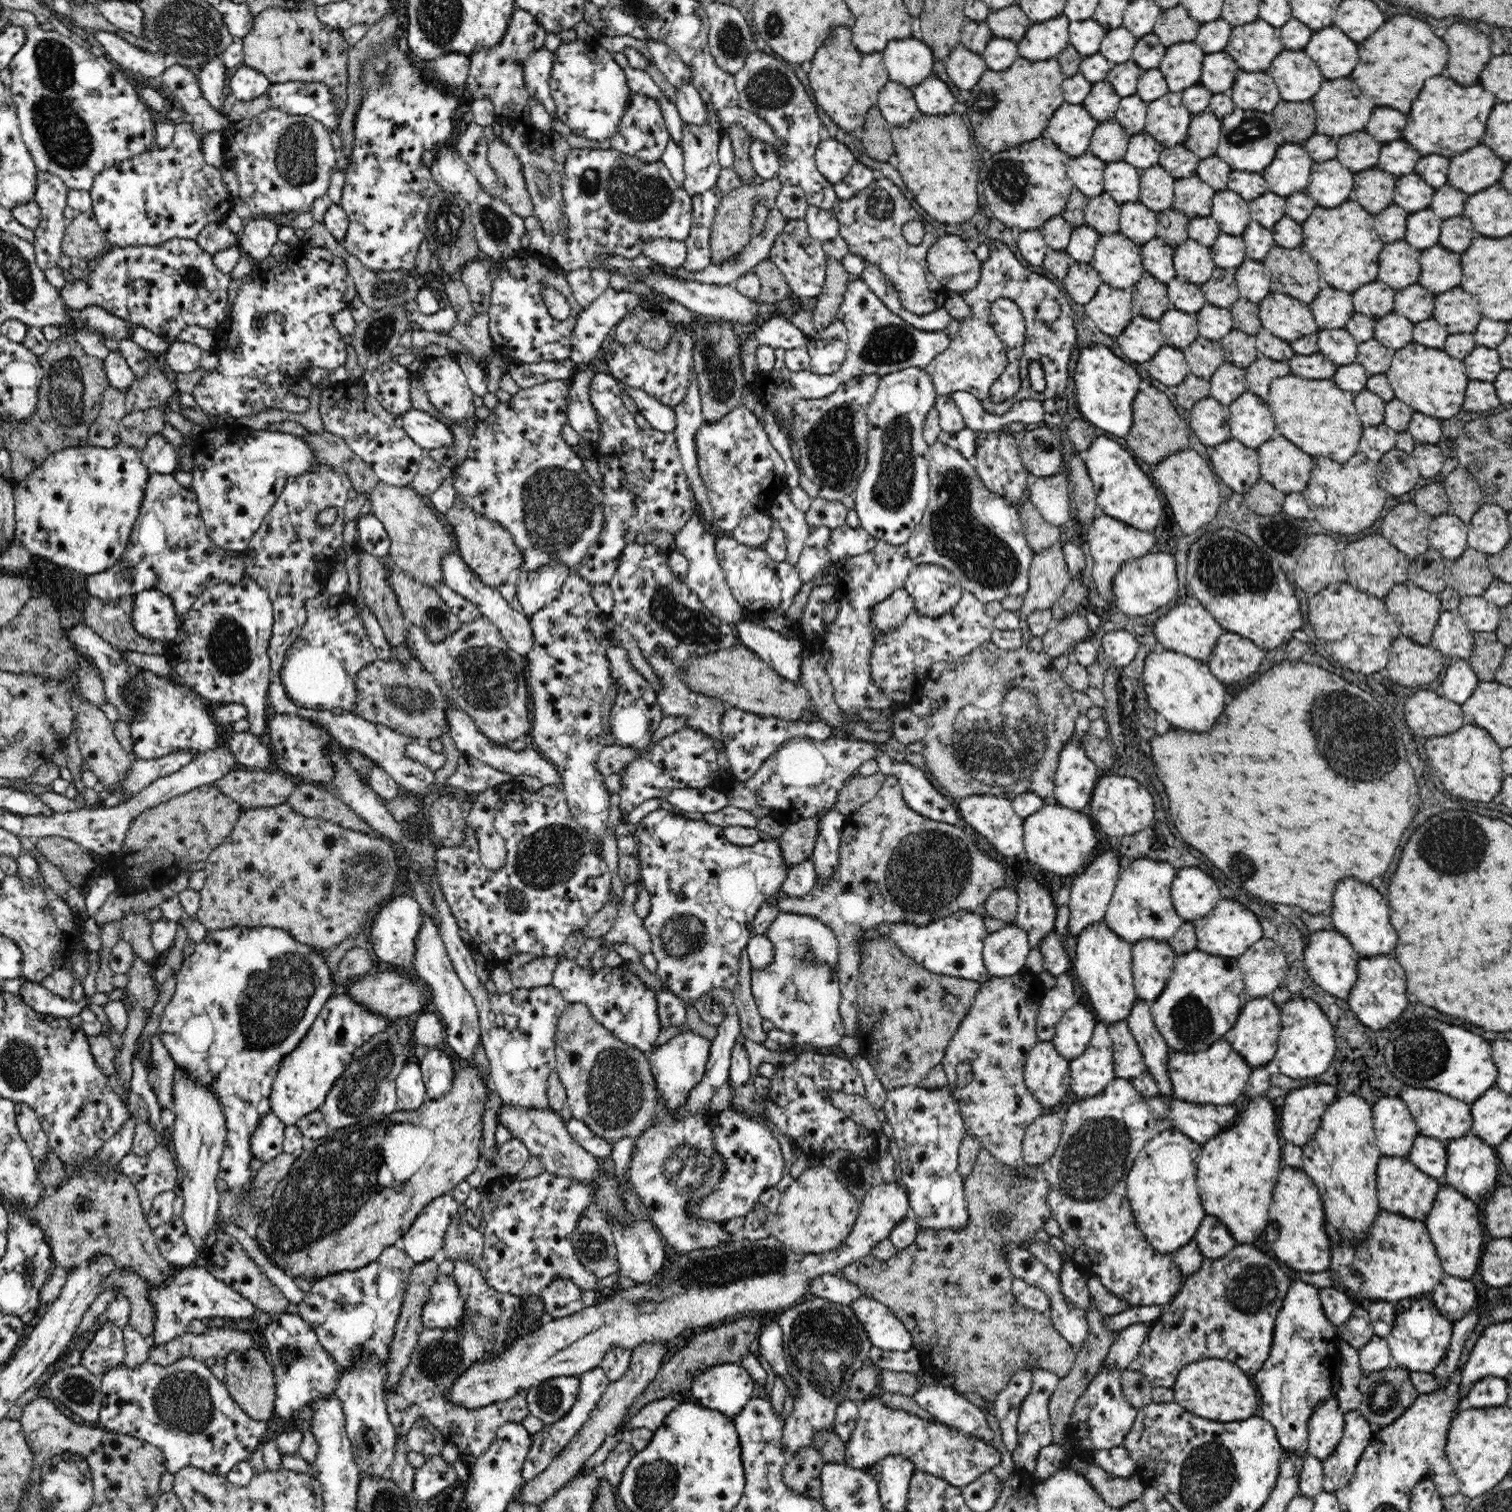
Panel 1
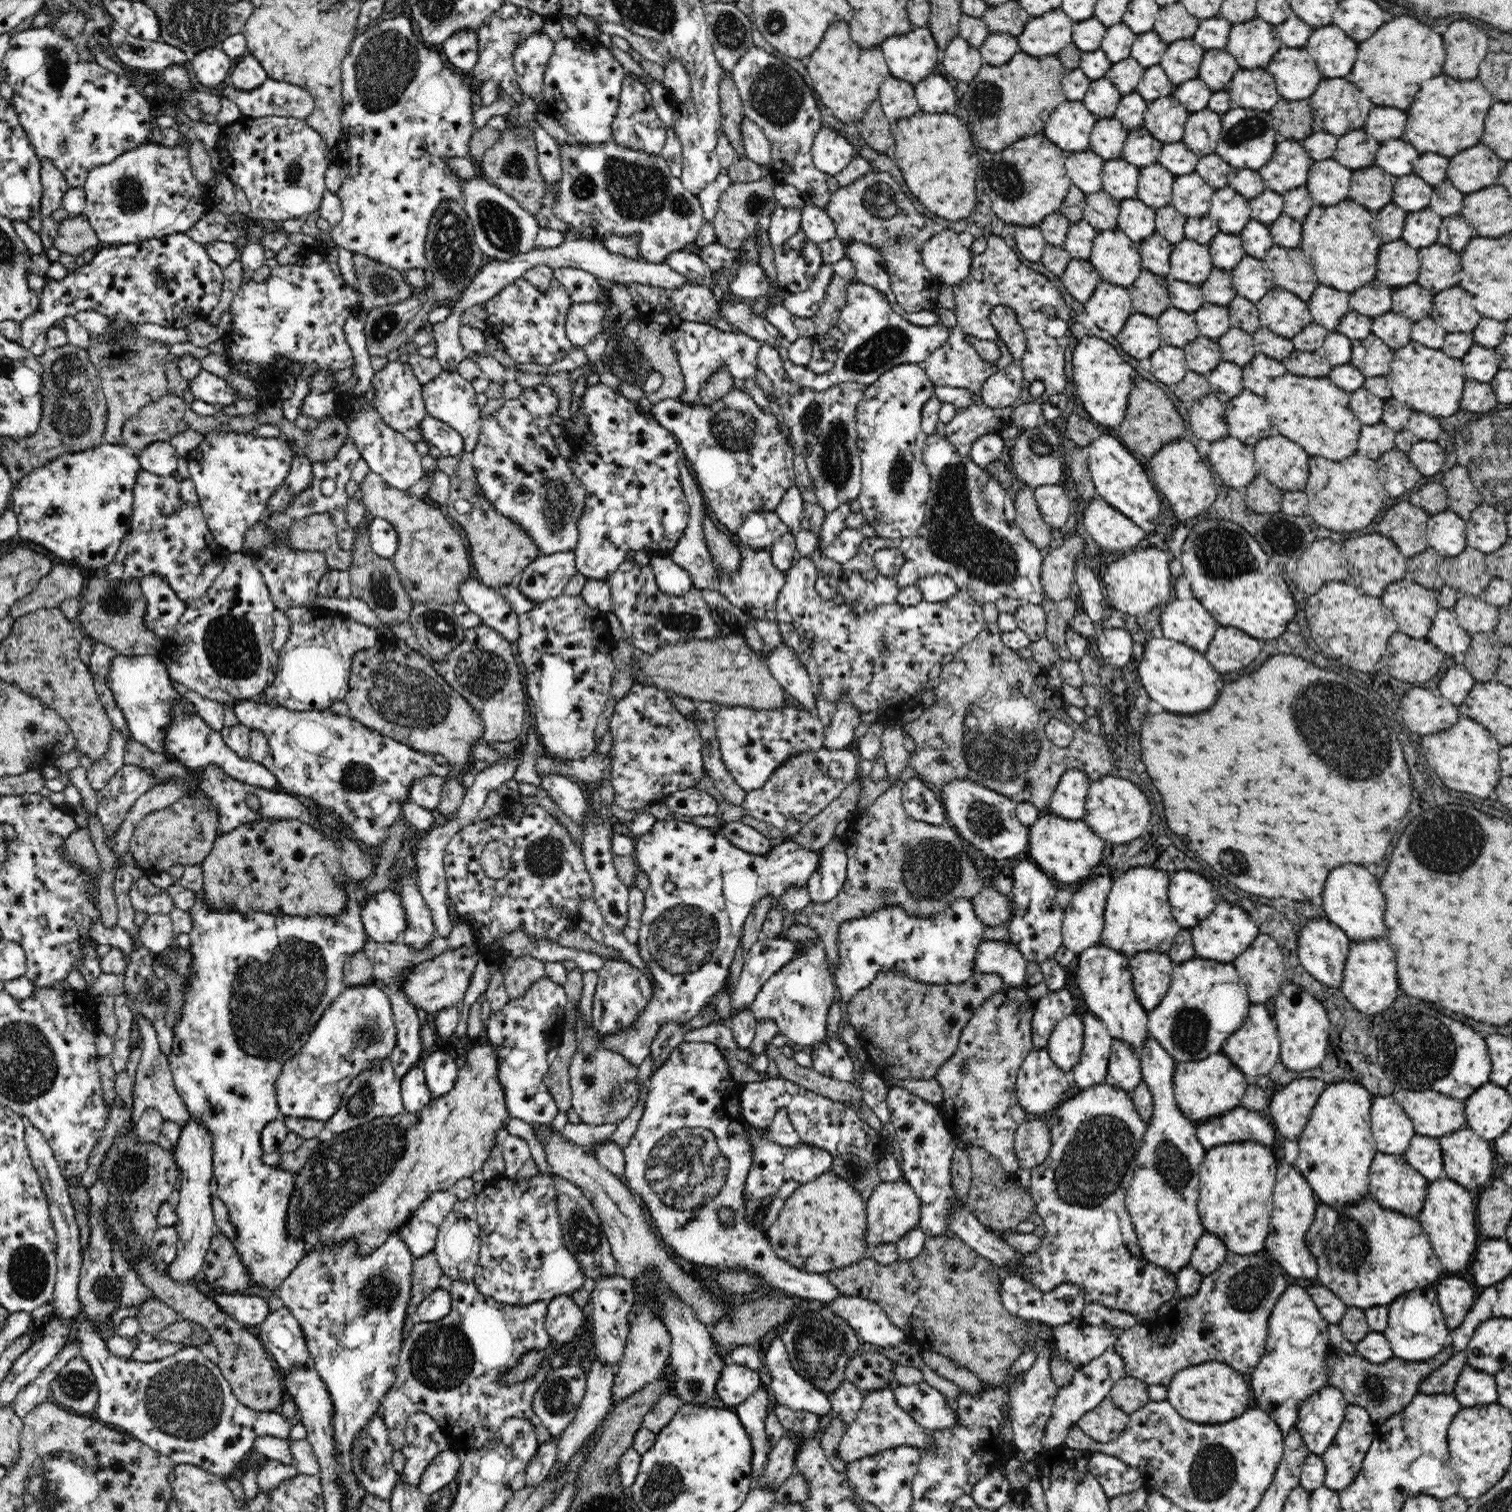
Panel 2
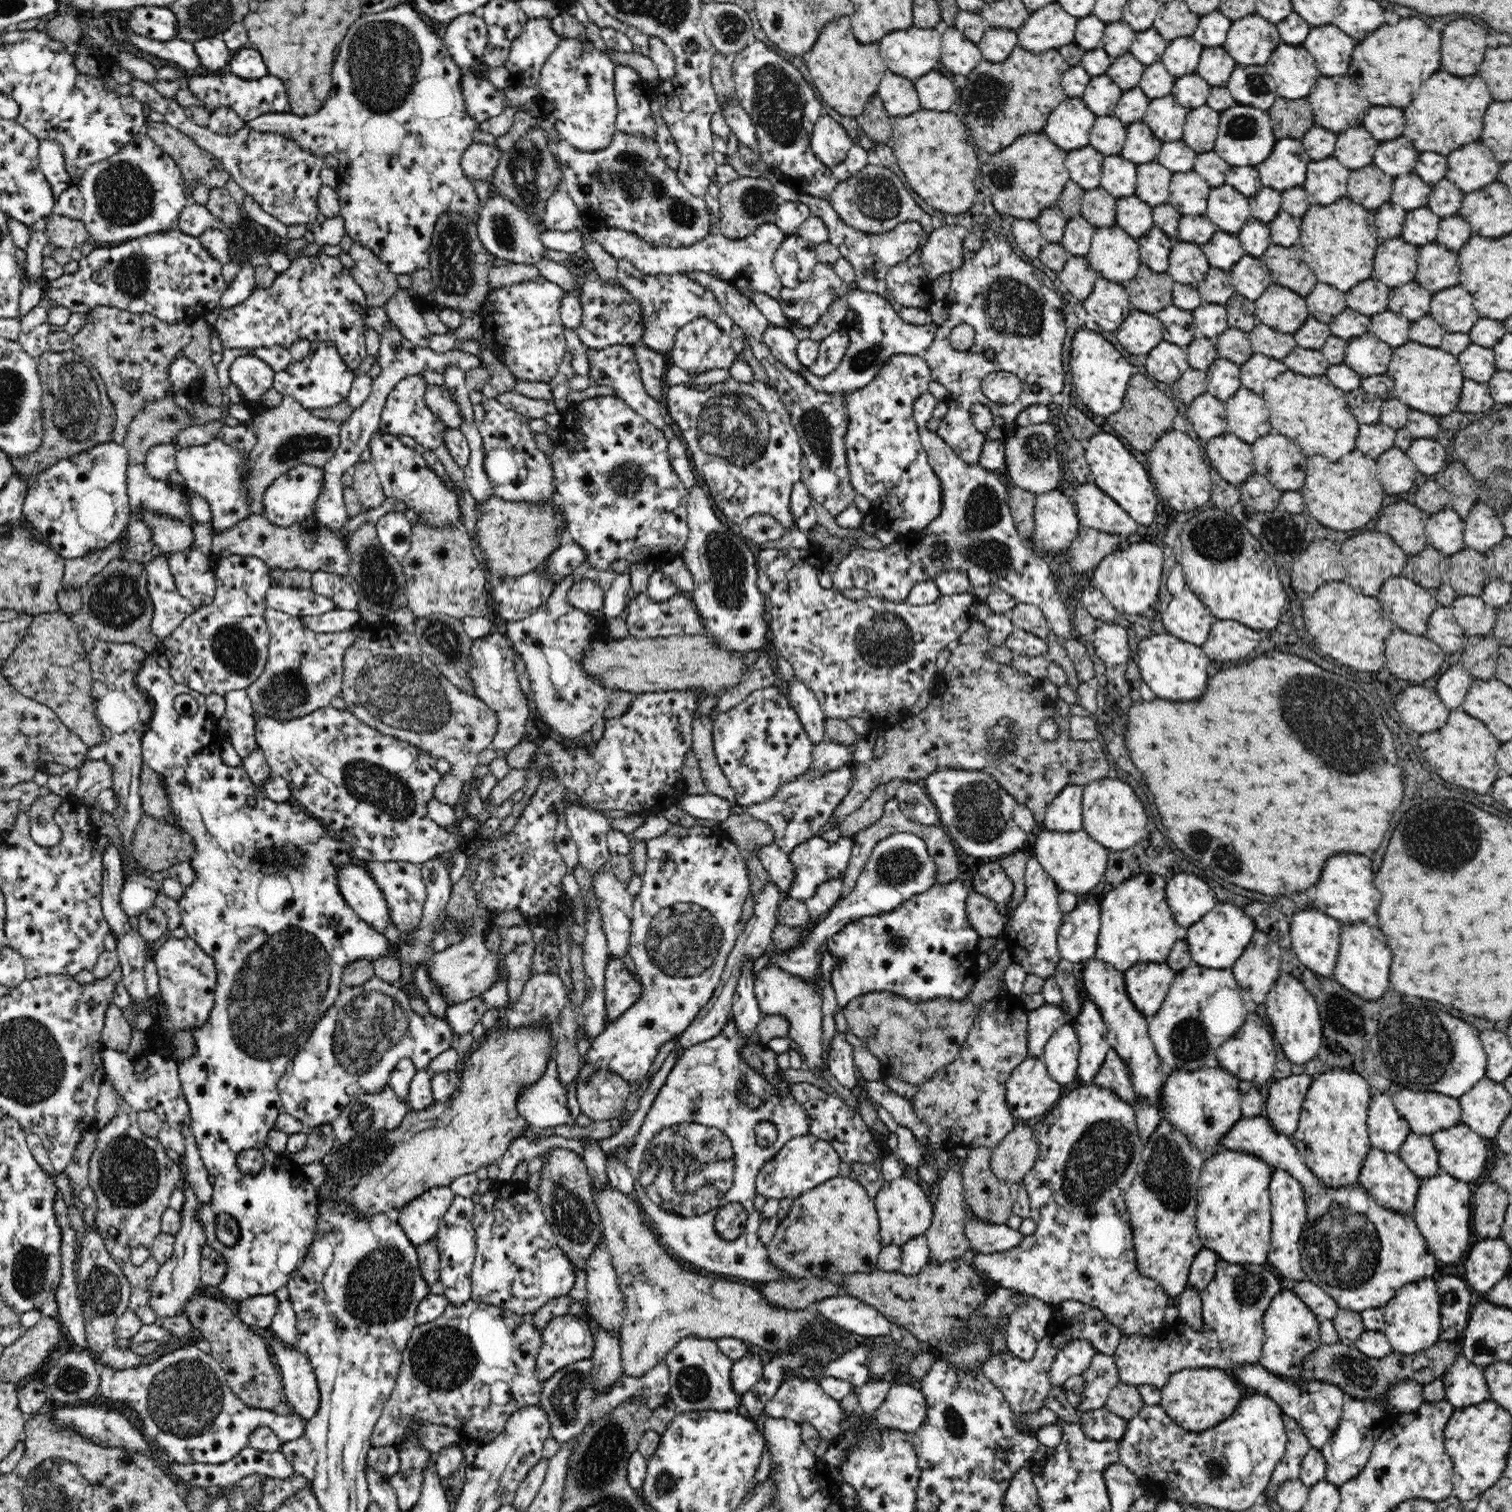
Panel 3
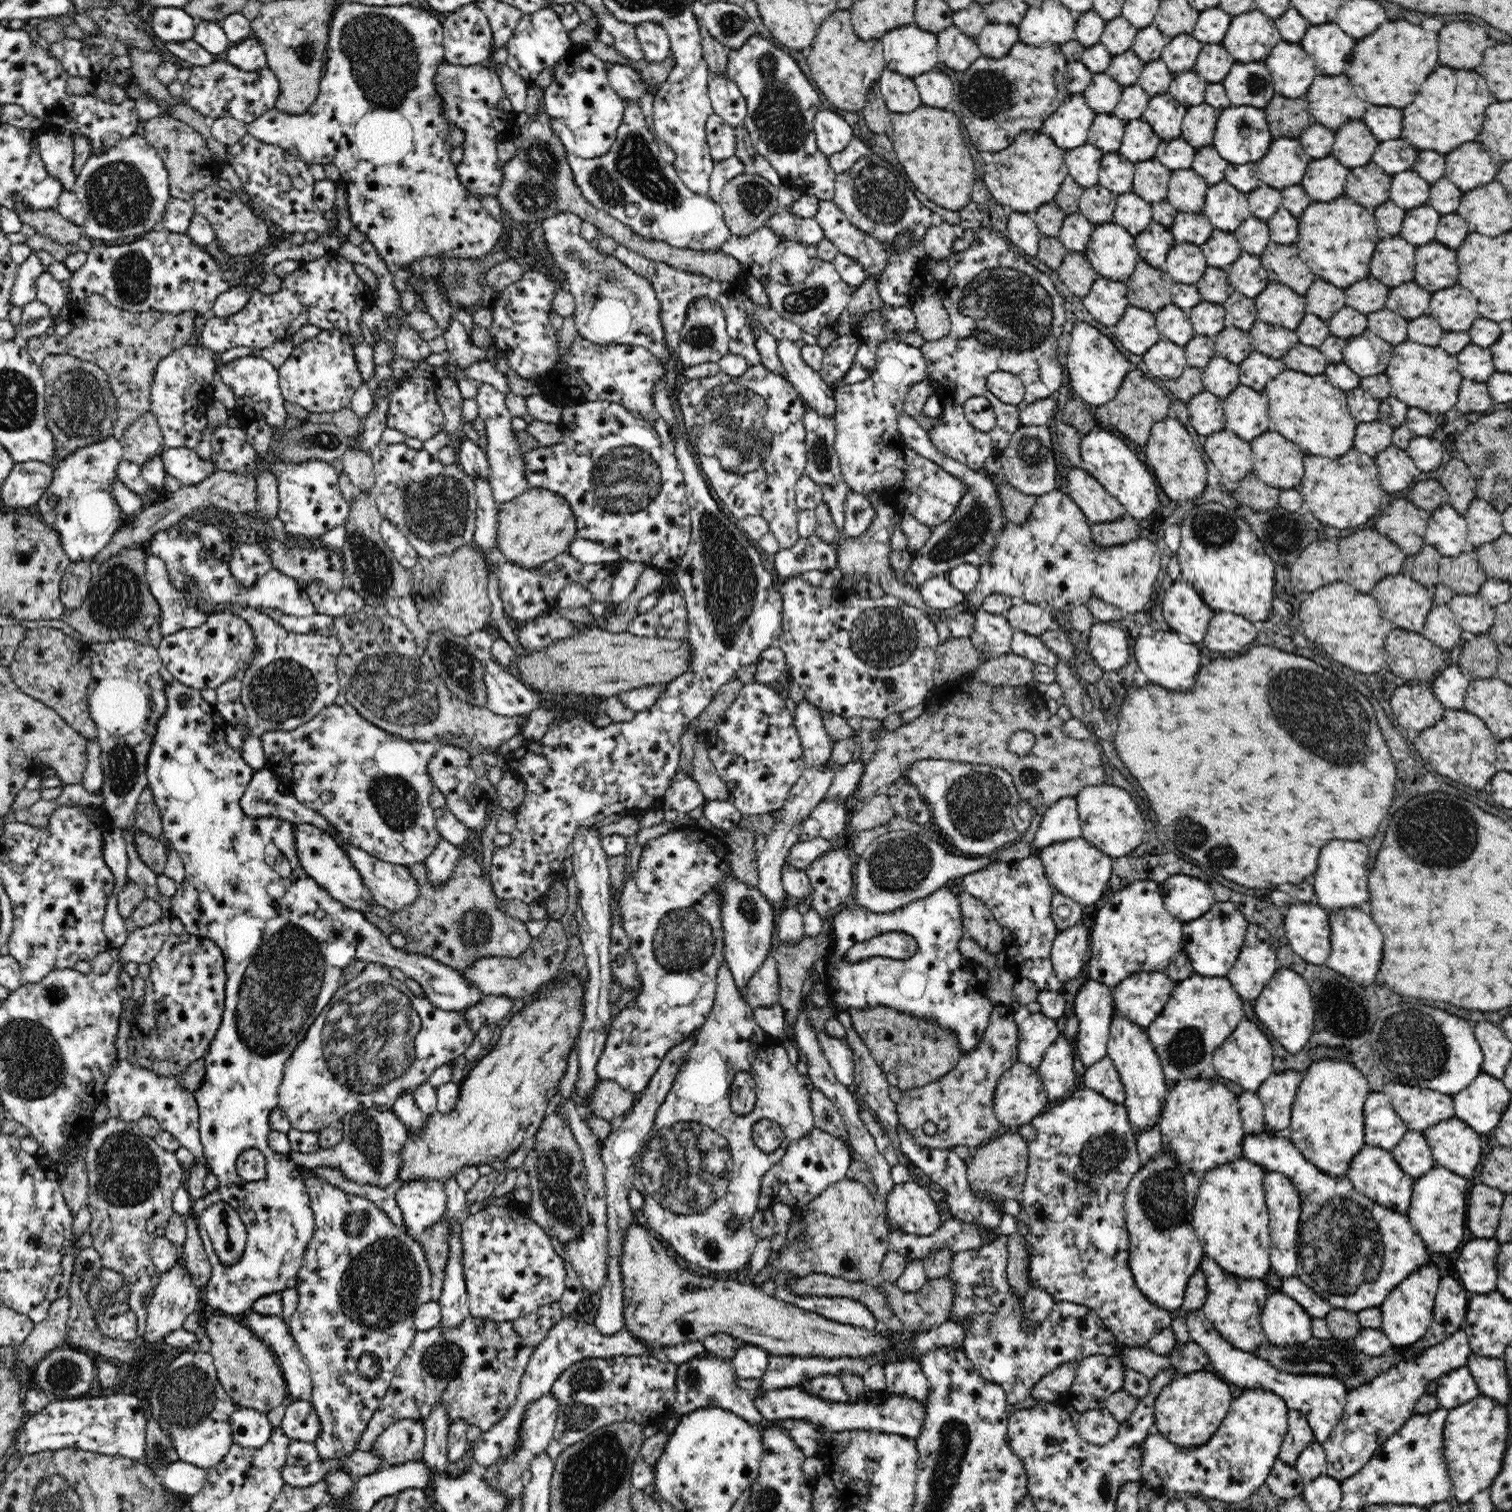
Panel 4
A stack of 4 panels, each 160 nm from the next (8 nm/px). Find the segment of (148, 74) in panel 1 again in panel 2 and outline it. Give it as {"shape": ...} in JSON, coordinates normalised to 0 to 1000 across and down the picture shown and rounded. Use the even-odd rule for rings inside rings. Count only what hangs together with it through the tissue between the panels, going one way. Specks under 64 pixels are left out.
{"shape":[[[79,19],[69,22],[79,43],[87,48],[101,49],[112,43],[121,43],[124,38],[123,35],[112,29],[105,27],[94,26]]]}

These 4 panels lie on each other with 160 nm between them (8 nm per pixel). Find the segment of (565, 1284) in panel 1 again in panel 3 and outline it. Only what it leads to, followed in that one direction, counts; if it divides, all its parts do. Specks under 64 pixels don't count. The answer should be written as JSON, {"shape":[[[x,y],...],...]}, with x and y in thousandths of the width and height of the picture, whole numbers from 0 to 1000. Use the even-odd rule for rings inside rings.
{"shape":[[[374,870],[368,870],[364,873],[358,880],[358,889],[354,899],[355,909],[357,913],[360,913],[380,900],[390,898],[393,894],[394,884],[393,878],[386,870]]]}

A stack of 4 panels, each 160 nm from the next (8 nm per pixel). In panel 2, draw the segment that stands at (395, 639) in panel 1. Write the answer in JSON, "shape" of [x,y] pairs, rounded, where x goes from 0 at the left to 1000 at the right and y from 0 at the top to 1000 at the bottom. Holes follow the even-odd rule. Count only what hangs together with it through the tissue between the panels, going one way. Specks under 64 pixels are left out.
{"shape":[[[242,349],[235,353],[235,358],[233,362],[233,372],[230,377],[232,382],[232,394],[242,398],[250,407],[252,413],[256,414],[256,415],[258,415],[259,413],[268,412],[271,410],[272,397],[266,386],[260,370],[258,371],[258,370],[247,366],[243,356],[243,350]]]}

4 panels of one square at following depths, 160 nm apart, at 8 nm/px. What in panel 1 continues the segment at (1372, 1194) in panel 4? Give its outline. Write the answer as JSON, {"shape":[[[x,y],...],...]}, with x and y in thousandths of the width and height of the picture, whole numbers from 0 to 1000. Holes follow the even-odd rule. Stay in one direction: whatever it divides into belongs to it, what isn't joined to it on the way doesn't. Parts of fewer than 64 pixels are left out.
{"shape":[[[931,765],[913,765],[911,768],[910,781],[911,794],[915,801],[938,808],[943,807],[948,798],[948,794],[950,794],[951,788],[956,784],[954,780],[948,780],[938,773]]]}

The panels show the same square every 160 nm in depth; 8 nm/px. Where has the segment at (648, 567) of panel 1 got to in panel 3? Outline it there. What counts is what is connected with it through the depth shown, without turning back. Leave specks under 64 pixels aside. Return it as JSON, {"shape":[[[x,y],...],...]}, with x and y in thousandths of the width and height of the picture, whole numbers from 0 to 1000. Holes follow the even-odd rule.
{"shape":[[[417,388],[415,390],[415,399],[413,402],[413,411],[418,421],[421,423],[429,423],[434,421],[441,421],[442,420],[466,420],[467,415],[465,413],[465,409],[460,401],[456,393],[452,392],[450,394],[444,396],[433,397],[427,390],[426,392],[419,392]]]}

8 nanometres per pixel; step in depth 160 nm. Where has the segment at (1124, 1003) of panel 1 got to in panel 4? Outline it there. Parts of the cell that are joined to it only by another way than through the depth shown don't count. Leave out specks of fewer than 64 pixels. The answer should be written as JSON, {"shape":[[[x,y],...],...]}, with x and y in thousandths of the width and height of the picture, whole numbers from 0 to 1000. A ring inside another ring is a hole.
{"shape":[[[735,664],[735,676],[733,681],[732,698],[736,701],[743,716],[745,726],[743,730],[746,735],[747,743],[752,750],[766,742],[773,722],[773,718],[771,718],[772,713],[759,683],[754,677],[746,675],[739,669],[737,664]]]}

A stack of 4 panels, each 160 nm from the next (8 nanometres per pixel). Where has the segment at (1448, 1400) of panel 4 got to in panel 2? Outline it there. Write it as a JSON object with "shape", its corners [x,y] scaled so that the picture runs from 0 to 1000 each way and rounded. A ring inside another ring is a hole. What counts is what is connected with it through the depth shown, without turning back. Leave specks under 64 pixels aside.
{"shape":[[[970,903],[963,913],[961,921],[967,931],[988,929],[991,926],[989,909],[979,907]]]}

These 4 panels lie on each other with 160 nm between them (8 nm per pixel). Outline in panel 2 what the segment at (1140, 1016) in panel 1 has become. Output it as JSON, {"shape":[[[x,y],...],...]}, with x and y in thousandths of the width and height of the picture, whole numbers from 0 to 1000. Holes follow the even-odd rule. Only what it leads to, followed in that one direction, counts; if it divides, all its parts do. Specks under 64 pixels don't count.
{"shape":[[[758,684],[755,693],[753,694],[756,715],[763,724],[763,736],[752,765],[747,785],[745,786],[745,798],[747,802],[753,822],[757,832],[765,837],[768,837],[778,843],[786,836],[789,827],[797,816],[794,804],[792,800],[793,790],[793,772],[798,763],[797,758],[792,755],[791,747],[788,741],[780,734],[776,720],[776,710],[778,702],[761,684]]]}

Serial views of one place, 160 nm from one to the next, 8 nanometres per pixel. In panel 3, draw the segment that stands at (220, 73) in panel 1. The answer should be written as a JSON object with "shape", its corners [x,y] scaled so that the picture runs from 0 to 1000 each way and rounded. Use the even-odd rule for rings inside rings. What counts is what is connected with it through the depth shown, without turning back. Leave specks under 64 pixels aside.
{"shape":[[[146,24],[136,25],[130,27],[128,34],[132,39],[132,44],[139,50],[151,46],[155,35]]]}

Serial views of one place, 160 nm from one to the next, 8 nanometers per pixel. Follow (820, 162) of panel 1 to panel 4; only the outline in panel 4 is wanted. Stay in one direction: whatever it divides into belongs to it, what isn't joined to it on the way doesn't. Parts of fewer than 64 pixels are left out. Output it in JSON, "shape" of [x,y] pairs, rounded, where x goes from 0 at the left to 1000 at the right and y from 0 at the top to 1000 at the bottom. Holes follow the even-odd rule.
{"shape":[[[542,71],[538,83],[541,100],[546,104],[558,99],[565,91],[560,79],[548,72]]]}

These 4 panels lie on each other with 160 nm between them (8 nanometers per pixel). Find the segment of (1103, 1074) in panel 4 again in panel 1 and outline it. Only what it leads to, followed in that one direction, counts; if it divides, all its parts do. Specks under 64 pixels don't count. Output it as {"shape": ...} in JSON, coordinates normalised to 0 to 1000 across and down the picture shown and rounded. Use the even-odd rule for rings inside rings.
{"shape":[[[745,674],[736,677],[730,675],[730,677],[735,687],[737,711],[748,714],[758,709],[759,705],[755,695],[751,685],[747,683]]]}

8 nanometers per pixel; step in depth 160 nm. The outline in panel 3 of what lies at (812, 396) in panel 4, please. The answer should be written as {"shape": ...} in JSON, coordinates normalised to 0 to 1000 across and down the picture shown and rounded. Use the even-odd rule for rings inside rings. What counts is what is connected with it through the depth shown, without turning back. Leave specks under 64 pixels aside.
{"shape":[[[508,214],[508,217],[504,220],[504,226],[509,229],[511,235],[523,245],[526,247],[526,245],[530,243],[531,241],[526,235],[528,226],[522,217]]]}

